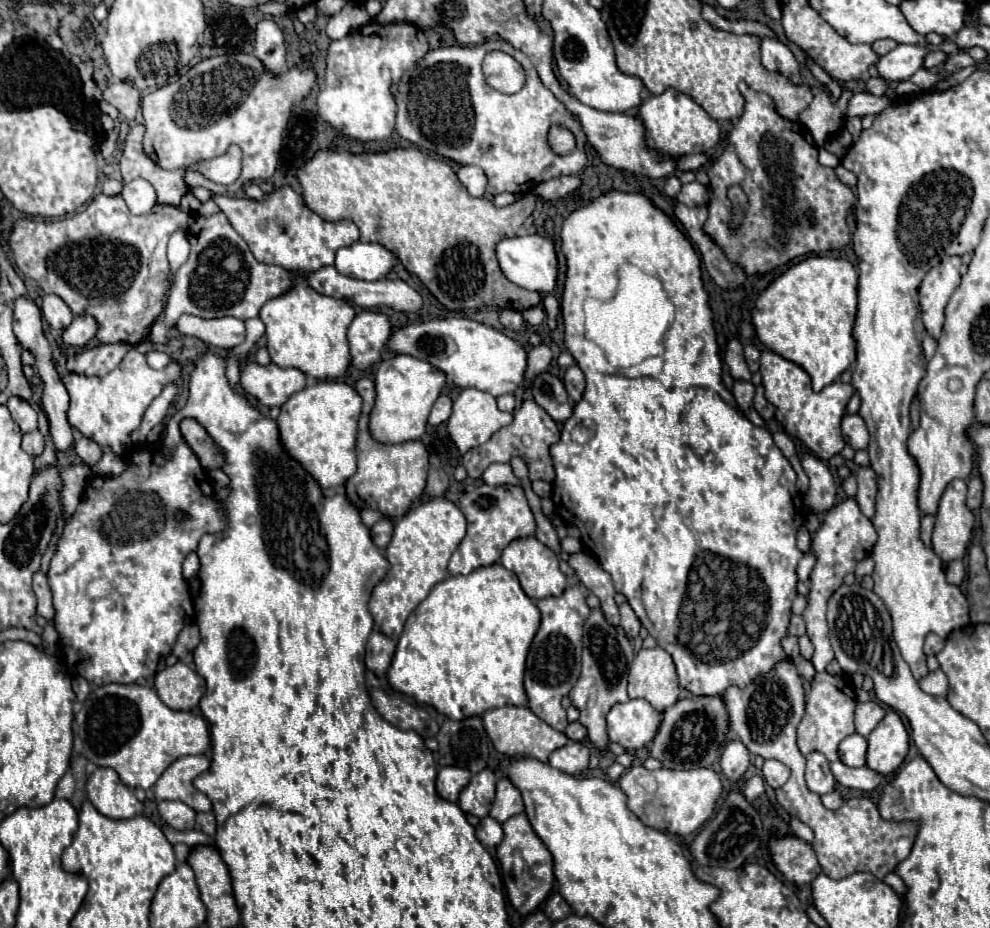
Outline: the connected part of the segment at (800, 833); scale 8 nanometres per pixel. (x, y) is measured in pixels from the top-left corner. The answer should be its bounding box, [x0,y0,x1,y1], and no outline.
[790,819,814,843]

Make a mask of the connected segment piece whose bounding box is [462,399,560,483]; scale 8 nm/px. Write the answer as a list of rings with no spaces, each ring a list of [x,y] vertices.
[[[526,399],[516,411],[514,411],[514,421],[508,427],[502,427],[500,431],[496,431],[492,435],[492,439],[484,445],[478,445],[474,449],[470,449],[468,453],[462,455],[462,465],[468,471],[468,477],[472,481],[478,481],[484,473],[484,469],[490,463],[508,463],[510,457],[518,455],[526,461],[528,469],[530,469],[530,479],[542,479],[552,483],[554,481],[554,465],[552,465],[552,457],[550,457],[550,445],[558,441],[560,429],[558,425],[552,421],[552,417],[534,401],[534,399]]]

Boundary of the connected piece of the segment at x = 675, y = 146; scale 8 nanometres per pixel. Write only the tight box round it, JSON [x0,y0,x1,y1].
[638,89,720,157]

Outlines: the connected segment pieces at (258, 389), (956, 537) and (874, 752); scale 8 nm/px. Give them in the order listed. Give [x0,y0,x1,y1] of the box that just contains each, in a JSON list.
[[240,363,306,407],[932,479,974,563],[866,711,908,773]]

